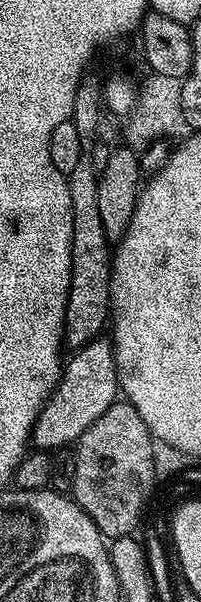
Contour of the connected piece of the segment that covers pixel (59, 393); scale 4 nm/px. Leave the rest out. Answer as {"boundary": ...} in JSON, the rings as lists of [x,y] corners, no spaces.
{"boundary":[[[100,338],[97,340],[91,340],[81,349],[78,349],[74,353],[75,356],[72,360],[68,359],[63,366],[63,375],[59,378],[59,384],[55,387],[55,392],[52,394],[50,398],[47,399],[47,404],[41,410],[41,414],[35,420],[35,425],[33,426],[33,430],[31,431],[31,444],[34,445],[36,449],[39,450],[63,450],[68,446],[74,445],[81,434],[85,434],[85,430],[89,430],[89,426],[93,426],[93,422],[97,422],[97,418],[101,418],[101,414],[105,414],[105,410],[109,410],[109,406],[114,404],[117,397],[120,395],[121,389],[119,387],[119,375],[117,374],[117,370],[115,369],[115,349],[110,341],[107,338]]]}

